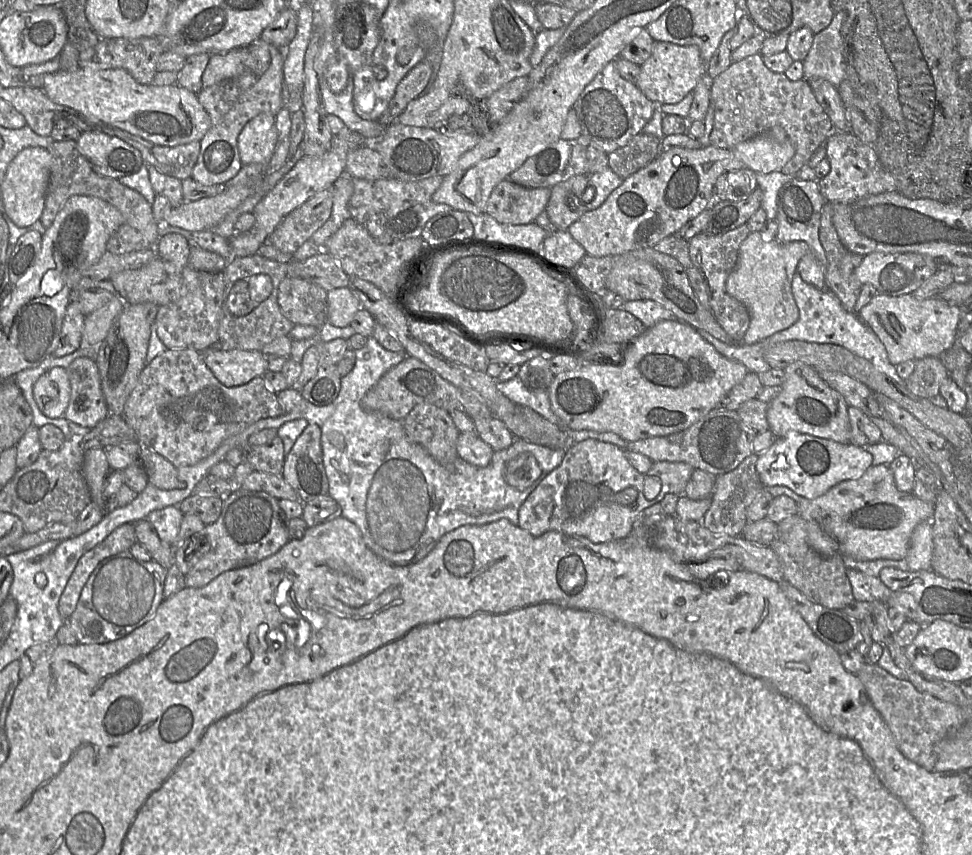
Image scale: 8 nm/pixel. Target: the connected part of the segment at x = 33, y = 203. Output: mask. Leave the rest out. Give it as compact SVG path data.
M27 147L7 167L1 184L1 196L6 214L18 227L27 227L40 220L49 184L50 166L51 155L46 148Z

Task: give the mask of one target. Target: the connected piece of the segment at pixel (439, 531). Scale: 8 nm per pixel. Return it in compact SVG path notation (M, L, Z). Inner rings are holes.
M374 335L368 336L366 344L356 350L353 369L341 379L339 395L333 402L333 414L321 426L321 446L329 495L340 504L342 516L358 526L365 544L378 557L396 565L408 565L422 559L444 534L462 525L484 525L503 518L518 525L519 509L537 484L535 481L525 489L509 485L505 480L507 465L520 454L529 452L541 466L542 475L539 480L542 480L561 464L567 451L515 439L509 448L495 451L487 466L475 466L460 457L451 466L441 465L423 446L407 436L402 420L364 409L362 405L366 393L406 355L406 352L387 350Z

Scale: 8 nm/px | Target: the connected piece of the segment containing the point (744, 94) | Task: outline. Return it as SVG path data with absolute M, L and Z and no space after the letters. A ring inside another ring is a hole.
M760 53L733 61L726 70L715 77L711 83L710 103L714 107L710 144L716 147L732 149L740 142L769 132L774 126L781 127L795 147L795 155L781 170L784 174L796 175L802 166L808 163L818 147L825 145L827 138L834 134L834 125L817 101L808 81L793 81L785 73L773 72L764 64Z

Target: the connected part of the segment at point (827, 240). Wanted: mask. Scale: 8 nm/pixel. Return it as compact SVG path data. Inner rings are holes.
M826 201L820 213L819 240L826 255L825 283L827 289L833 292L840 300L843 308L854 312L861 284L854 277L854 270L860 264L863 256L849 251L840 241L832 221L833 205Z

